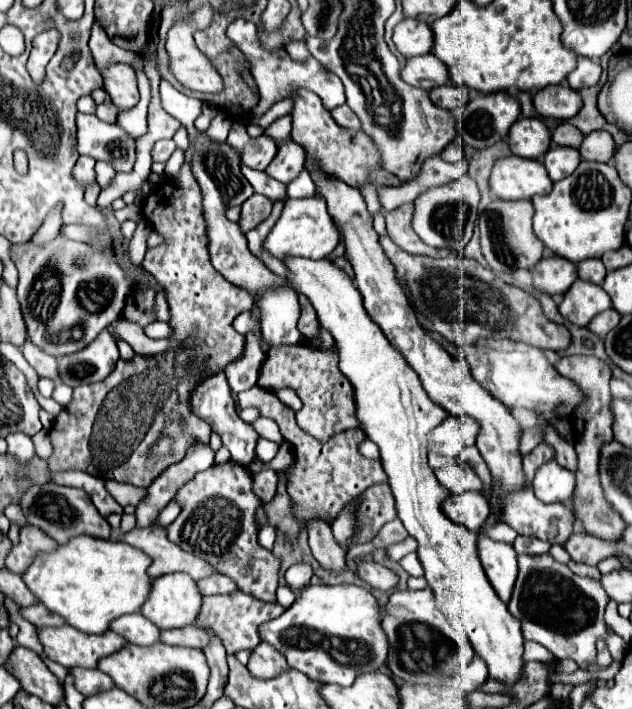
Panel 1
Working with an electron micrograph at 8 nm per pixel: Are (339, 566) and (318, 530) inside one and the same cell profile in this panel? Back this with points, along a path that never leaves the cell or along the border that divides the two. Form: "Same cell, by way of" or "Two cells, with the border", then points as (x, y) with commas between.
Same cell, by way of (328, 546)

